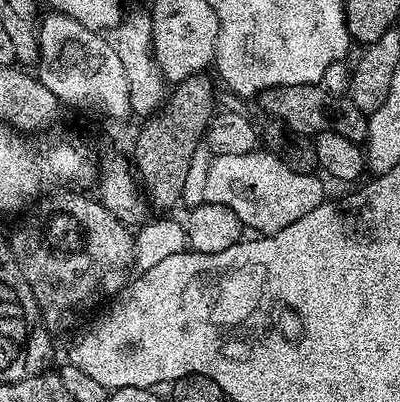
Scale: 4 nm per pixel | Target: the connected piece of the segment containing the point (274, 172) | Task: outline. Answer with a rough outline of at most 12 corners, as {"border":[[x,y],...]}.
{"border":[[265,149],[217,155],[205,202],[274,234],[325,202]]}

